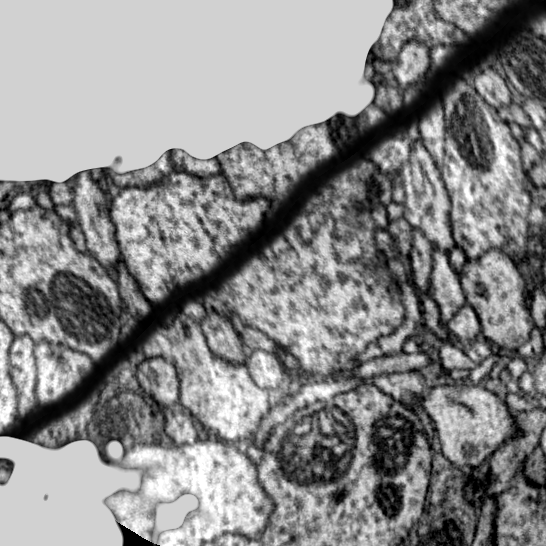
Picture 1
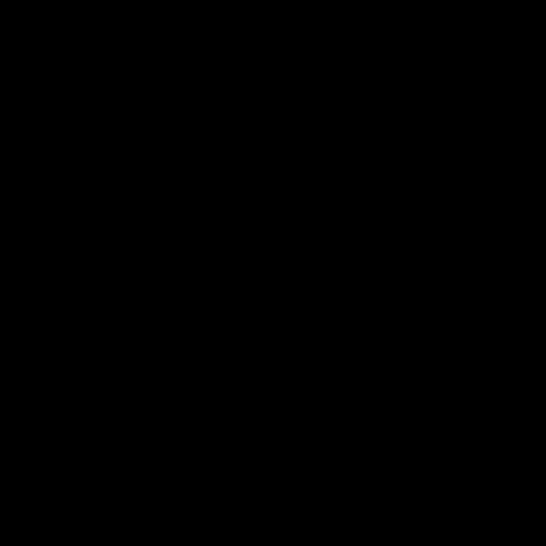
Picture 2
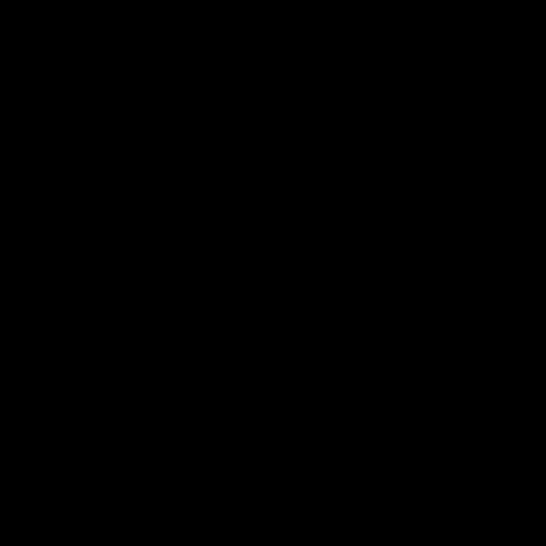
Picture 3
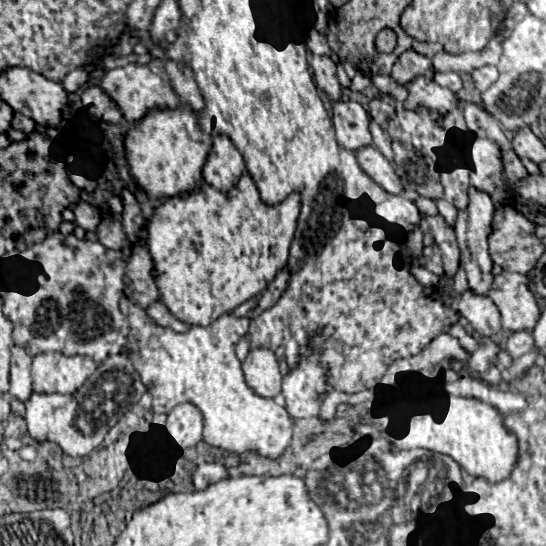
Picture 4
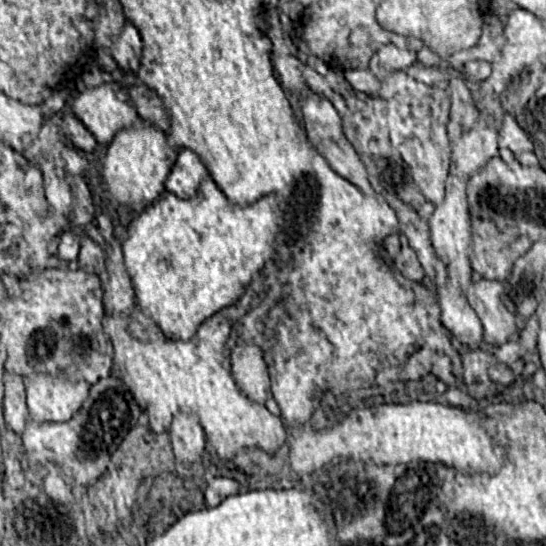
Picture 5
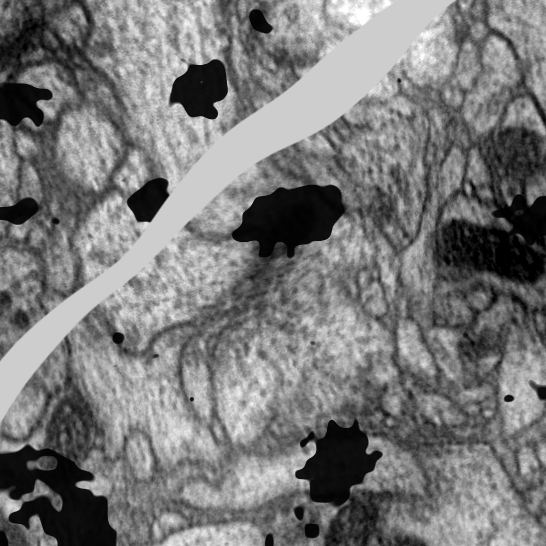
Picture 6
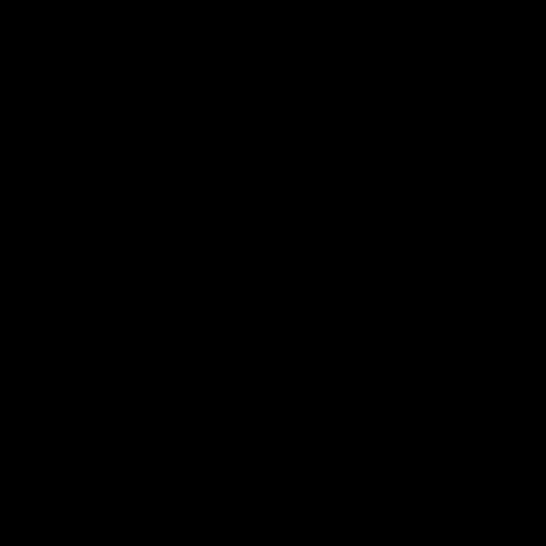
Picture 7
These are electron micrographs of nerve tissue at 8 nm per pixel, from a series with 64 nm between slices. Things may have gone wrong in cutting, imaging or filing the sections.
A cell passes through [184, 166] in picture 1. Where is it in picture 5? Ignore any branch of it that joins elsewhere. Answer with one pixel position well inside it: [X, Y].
[189, 171]

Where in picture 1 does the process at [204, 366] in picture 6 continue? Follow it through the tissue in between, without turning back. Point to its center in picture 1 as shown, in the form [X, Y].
[224, 342]

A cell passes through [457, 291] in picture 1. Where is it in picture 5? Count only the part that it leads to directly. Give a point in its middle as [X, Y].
[451, 226]

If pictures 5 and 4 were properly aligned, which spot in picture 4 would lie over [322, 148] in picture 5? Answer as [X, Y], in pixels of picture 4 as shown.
[349, 146]

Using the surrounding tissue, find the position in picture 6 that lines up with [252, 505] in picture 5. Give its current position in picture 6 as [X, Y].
[193, 538]

